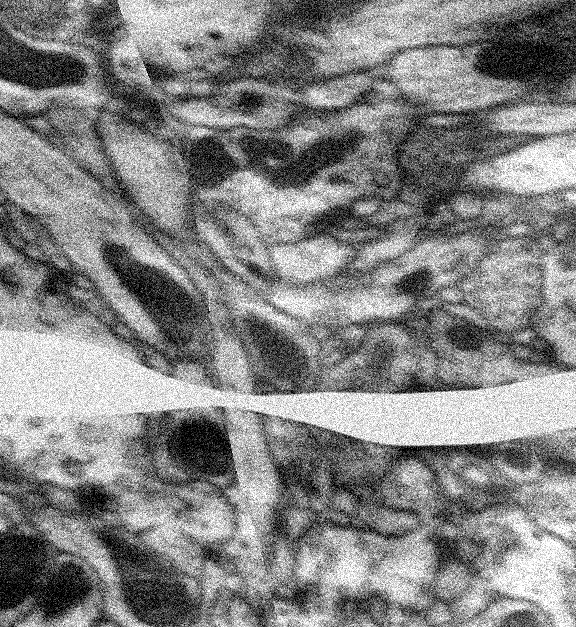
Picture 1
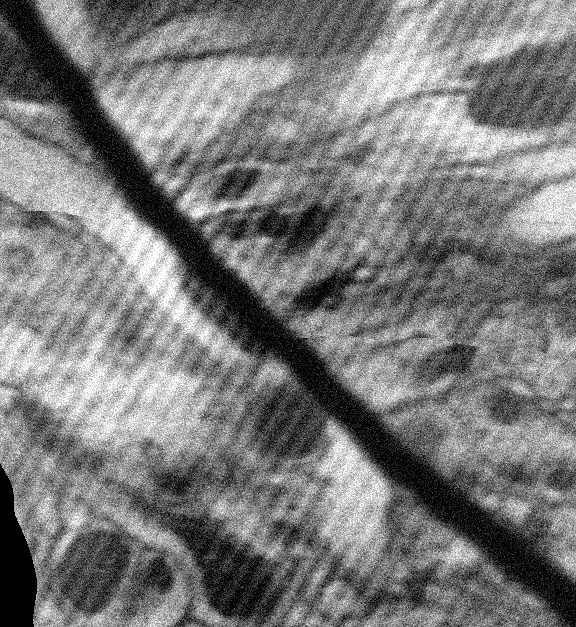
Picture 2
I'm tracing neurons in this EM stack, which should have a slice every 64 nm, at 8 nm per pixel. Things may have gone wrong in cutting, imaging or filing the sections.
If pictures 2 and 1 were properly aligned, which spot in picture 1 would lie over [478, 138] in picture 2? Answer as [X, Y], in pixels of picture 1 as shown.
[484, 89]

